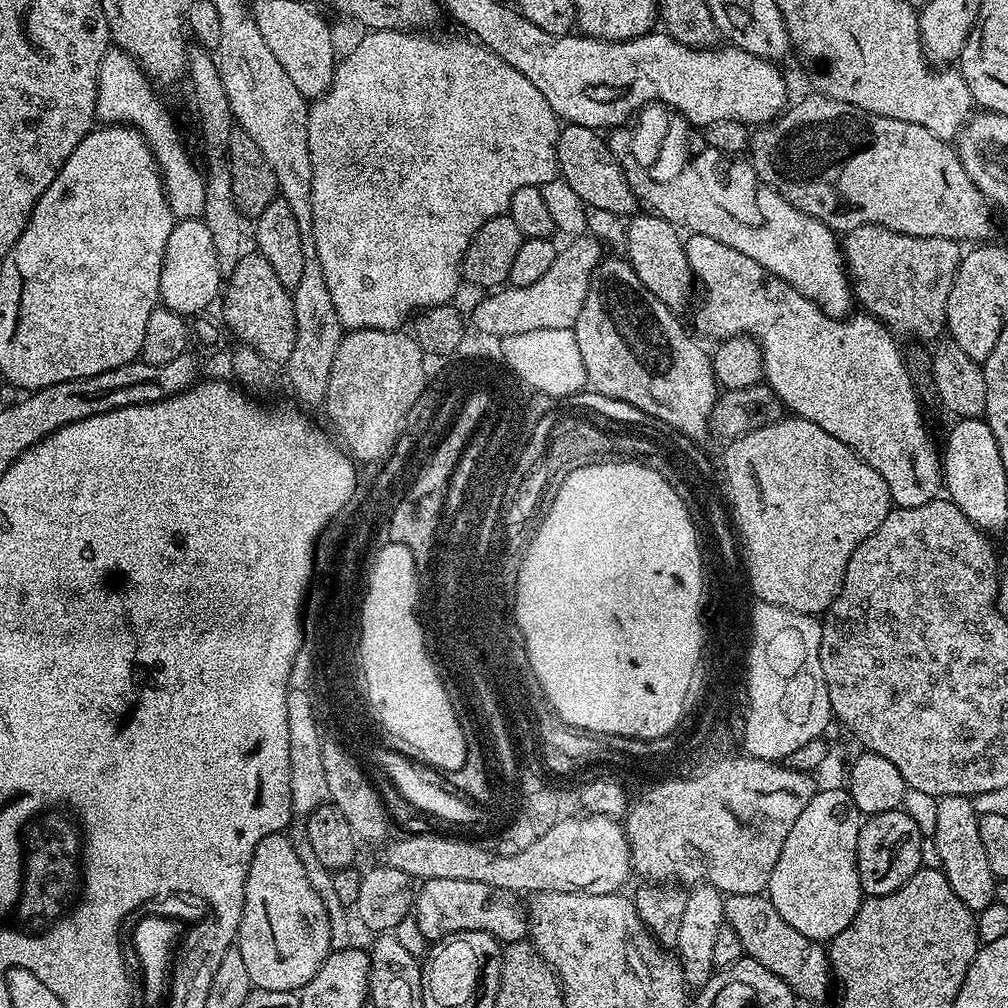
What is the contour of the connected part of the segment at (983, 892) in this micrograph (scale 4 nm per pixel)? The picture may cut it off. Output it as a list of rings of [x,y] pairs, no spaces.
[[[964,795],[941,796],[937,799],[937,819],[935,832],[932,835],[934,848],[940,861],[939,865],[954,894],[961,898],[964,905],[979,913],[995,902],[996,877],[990,870],[986,850],[979,837],[979,812],[973,806],[971,797]]]

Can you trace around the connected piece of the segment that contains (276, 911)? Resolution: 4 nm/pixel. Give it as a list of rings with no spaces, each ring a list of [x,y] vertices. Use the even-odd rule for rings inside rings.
[[[269,832],[266,838],[262,838],[246,865],[244,909],[242,918],[238,921],[239,930],[238,947],[243,960],[246,961],[246,970],[250,973],[253,985],[262,990],[300,992],[314,978],[315,972],[333,951],[326,906],[310,886],[302,868],[302,861],[298,859],[298,854],[294,854],[291,839],[284,832]]]

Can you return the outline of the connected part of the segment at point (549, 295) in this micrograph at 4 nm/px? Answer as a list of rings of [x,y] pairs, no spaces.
[[[580,234],[577,240],[569,242],[565,248],[561,247],[556,253],[554,262],[550,265],[550,270],[546,270],[546,274],[542,274],[542,278],[538,278],[538,282],[534,282],[534,286],[522,286],[514,288],[511,286],[501,287],[499,290],[493,291],[486,300],[472,312],[472,320],[470,316],[470,324],[473,329],[477,327],[491,329],[491,332],[514,332],[527,328],[543,328],[548,330],[562,330],[563,328],[575,329],[578,314],[582,314],[582,302],[586,302],[586,294],[588,288],[592,284],[592,275],[596,272],[596,267],[600,265],[602,259],[602,244],[594,236],[589,234]]]

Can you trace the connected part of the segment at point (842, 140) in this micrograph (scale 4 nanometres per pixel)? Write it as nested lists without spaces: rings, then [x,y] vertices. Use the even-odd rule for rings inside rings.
[[[823,94],[815,95],[804,96],[796,105],[793,103],[791,106],[785,107],[774,122],[759,125],[751,133],[746,152],[750,157],[752,169],[756,172],[757,181],[761,185],[768,185],[773,188],[782,198],[790,202],[791,206],[821,220],[836,234],[847,234],[853,232],[858,226],[877,224],[883,228],[889,228],[895,232],[910,234],[918,238],[946,238],[957,242],[965,242],[964,240],[972,240],[968,242],[988,242],[995,237],[992,236],[996,232],[996,224],[992,221],[991,210],[993,211],[993,209],[990,207],[990,202],[978,190],[978,186],[974,186],[974,182],[970,182],[970,174],[966,174],[966,166],[962,166],[955,147],[949,141],[934,138],[934,134],[930,134],[930,130],[926,130],[926,126],[914,126],[914,122],[898,122],[898,118],[886,118],[878,114],[870,114],[858,106],[850,106],[850,102],[838,102],[834,98]]]

